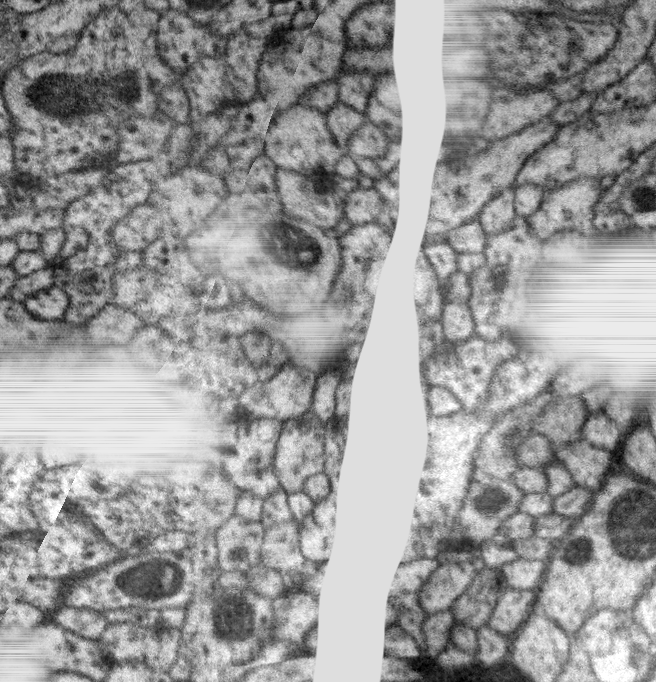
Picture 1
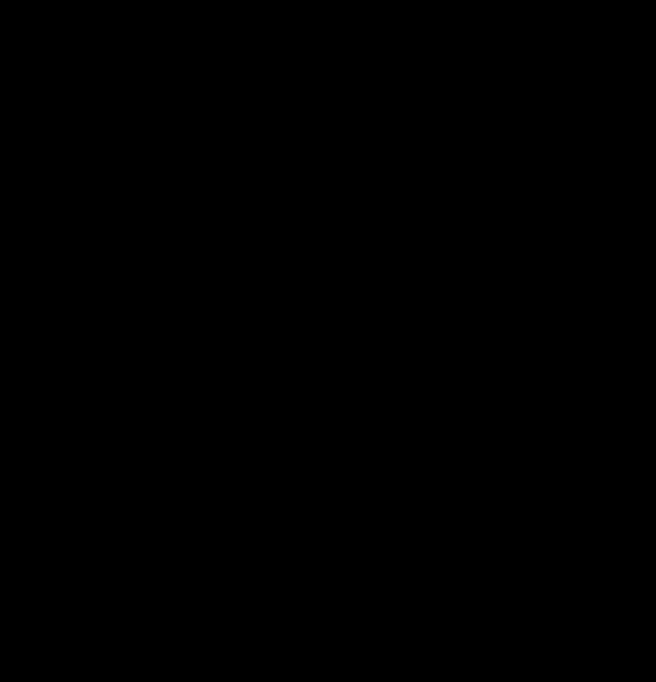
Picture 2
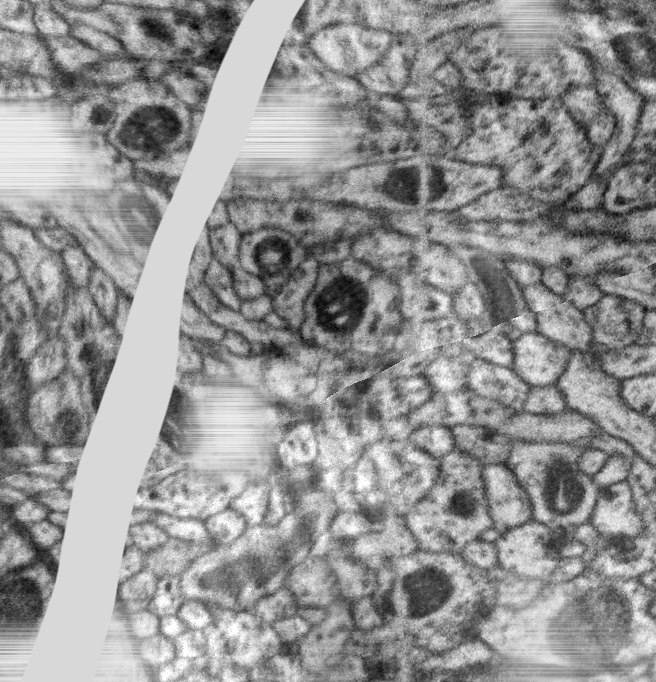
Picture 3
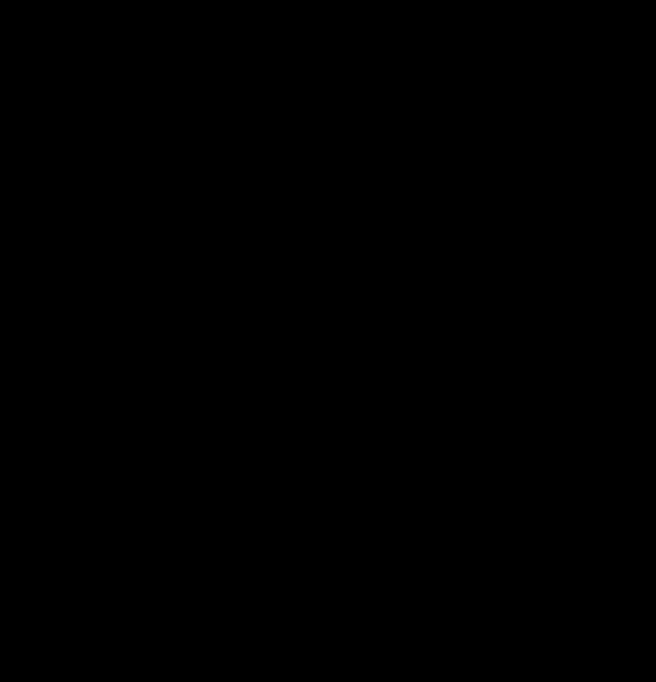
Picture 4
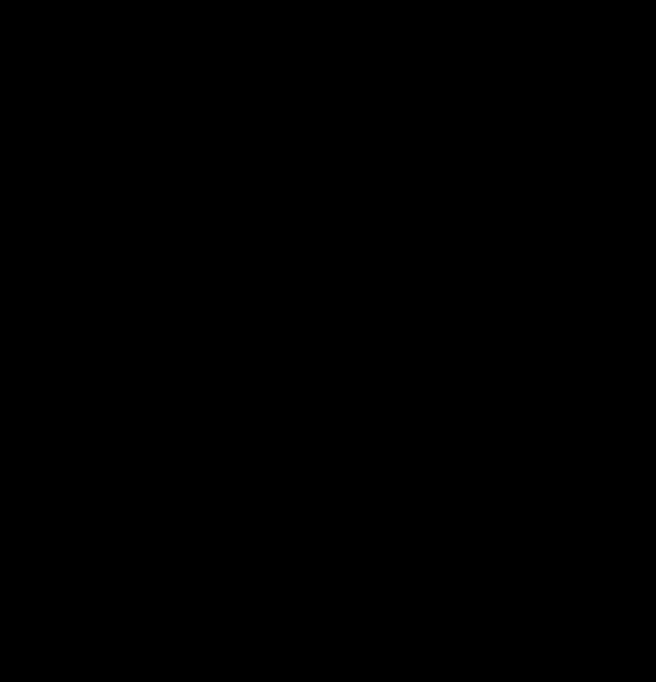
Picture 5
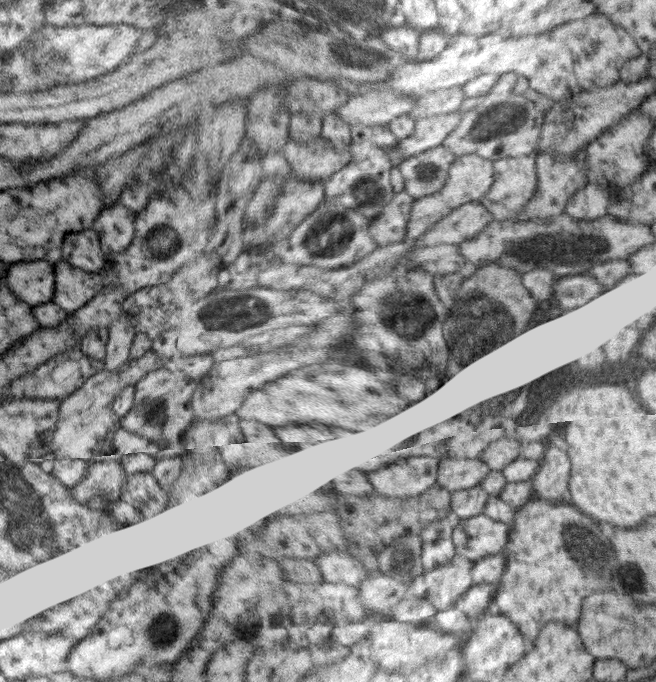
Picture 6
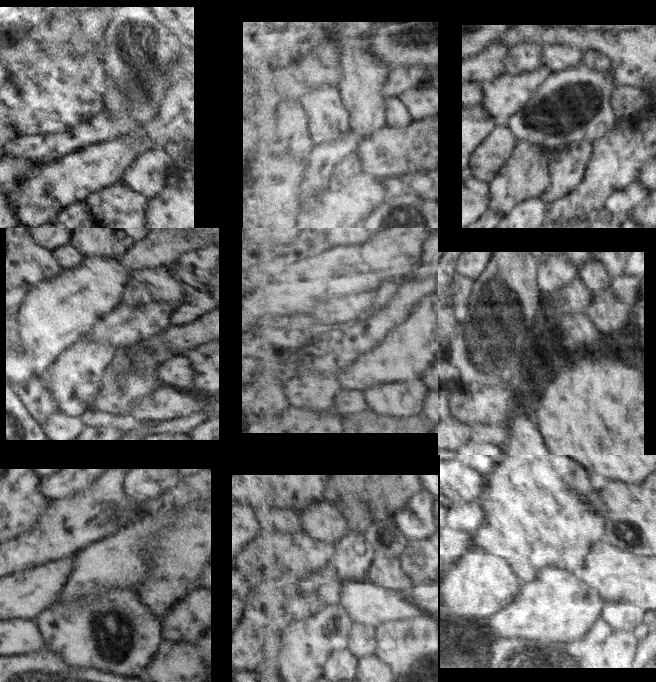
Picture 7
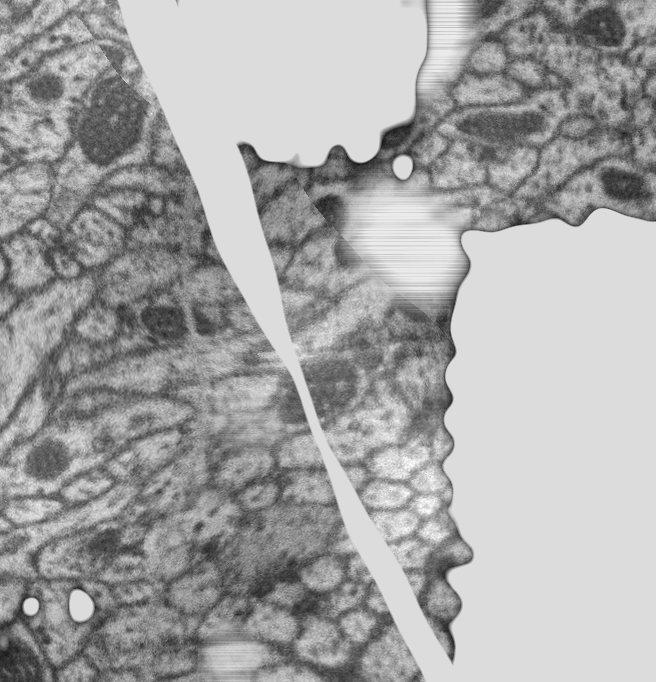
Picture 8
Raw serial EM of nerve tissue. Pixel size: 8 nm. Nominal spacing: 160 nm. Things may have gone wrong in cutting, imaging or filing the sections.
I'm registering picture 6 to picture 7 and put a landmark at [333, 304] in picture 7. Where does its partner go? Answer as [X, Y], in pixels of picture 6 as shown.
[229, 340]

